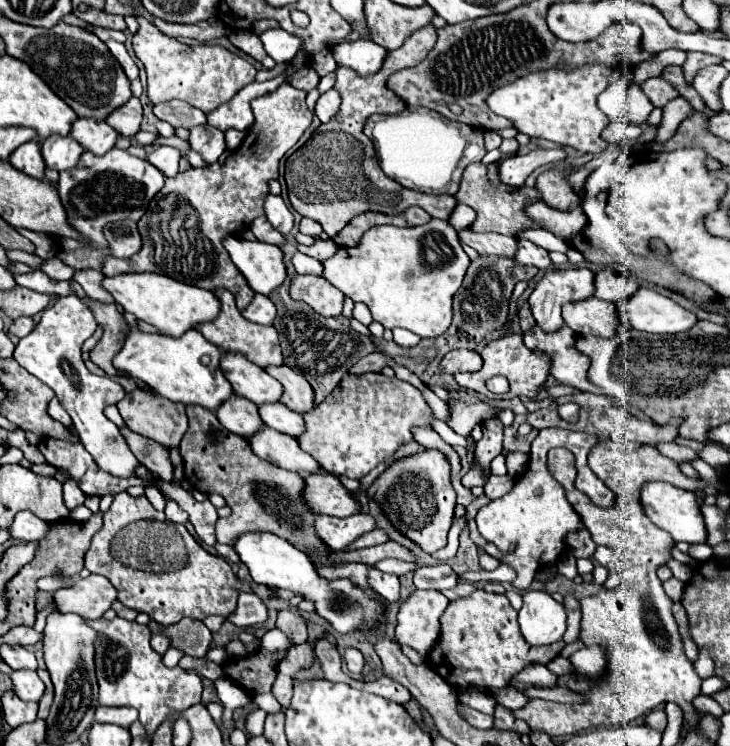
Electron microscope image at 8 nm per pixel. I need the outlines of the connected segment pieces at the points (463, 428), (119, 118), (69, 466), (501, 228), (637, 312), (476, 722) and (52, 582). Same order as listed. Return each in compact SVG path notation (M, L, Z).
M451 393L451 421L449 427L459 435L469 435L473 427L483 421L497 415L497 409L489 407L487 403L479 401L477 397L465 395L465 393Z
M131 97L123 107L115 109L115 113L111 113L107 117L107 123L121 133L123 137L133 137L139 131L141 125L141 117L143 117L143 107L141 101L137 97Z
M43 439L39 443L39 451L49 465L67 471L85 495L117 495L127 491L131 485L145 485L141 477L117 479L103 473L81 443L73 445L61 439Z
M499 163L467 165L467 169L463 171L463 177L461 177L459 191L455 193L455 199L477 211L477 219L471 225L471 229L477 233L493 231L493 233L515 237L525 227L539 227L523 211L523 207L529 201L539 199L539 193L535 189L529 189L529 187L509 187L509 185L501 183L499 181Z
M647 287L621 301L619 313L627 327L647 333L681 333L697 323L695 313Z
M459 703L459 705L457 705L457 711L459 711L459 715L461 715L471 727L475 727L475 729L491 729L491 727L493 727L493 717L483 715L483 713L471 709L471 707L465 705L465 703Z
M41 577L41 579L37 581L37 587L39 587L39 589L43 589L43 591L53 593L53 591L61 589L61 587L63 587L63 583L61 583L57 577Z

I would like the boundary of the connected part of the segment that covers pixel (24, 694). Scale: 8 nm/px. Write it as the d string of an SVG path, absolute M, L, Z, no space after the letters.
M25 669L15 671L11 675L11 679L13 679L13 691L23 701L35 701L37 703L45 693L45 685L35 671L25 671Z

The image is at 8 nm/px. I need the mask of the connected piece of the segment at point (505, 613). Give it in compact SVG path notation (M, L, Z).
M479 589L469 597L449 603L447 611L441 615L439 643L433 647L427 661L431 669L445 677L455 689L487 691L489 687L505 687L509 679L529 663L547 665L563 647L565 641L543 647L527 645L519 633L517 611L511 607L509 599Z

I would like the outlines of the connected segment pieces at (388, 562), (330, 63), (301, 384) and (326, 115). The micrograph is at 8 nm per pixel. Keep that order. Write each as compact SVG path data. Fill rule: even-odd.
M383 559L383 561L379 561L375 567L381 569L381 571L385 571L385 573L395 573L395 575L405 575L405 573L409 573L409 571L419 569L417 563L405 563L405 561L401 561L401 559Z
M325 49L325 51L321 51L321 53L317 53L317 55L313 57L313 67L315 67L315 71L319 73L319 77L325 77L327 73L331 73L331 71L337 69L337 63L335 63L331 51Z
M287 365L267 367L265 371L271 377L279 379L281 385L285 387L281 403L285 403L289 409L293 409L293 411L297 411L301 415L311 411L311 409L315 409L315 391L313 391L313 387L307 383L307 379L301 373L295 373Z
M329 89L327 93L323 93L315 105L315 115L321 119L321 123L327 123L335 117L335 113L339 111L339 93L335 89Z

